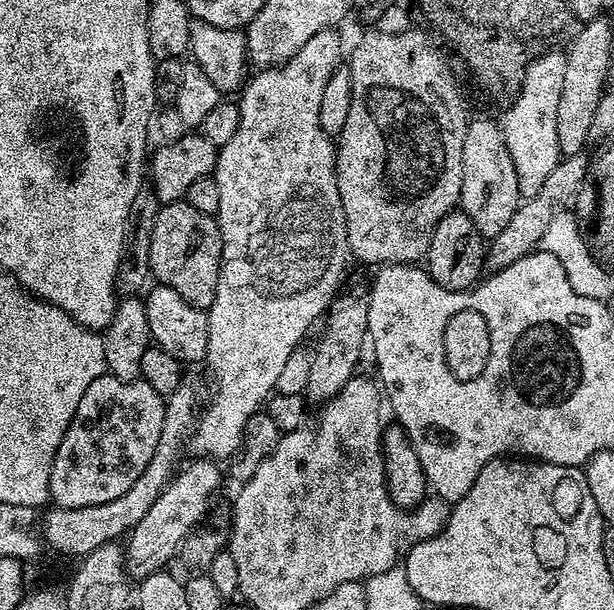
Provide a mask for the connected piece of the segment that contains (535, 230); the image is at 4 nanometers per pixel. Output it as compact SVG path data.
M587 152L561 158L558 167L554 167L546 182L542 183L542 189L538 195L529 197L521 202L514 213L514 218L506 225L505 230L500 231L498 236L491 238L486 251L486 263L493 270L504 269L510 263L517 262L526 254L533 252L542 242L550 222L554 215L569 208L580 189L587 182L591 160Z

